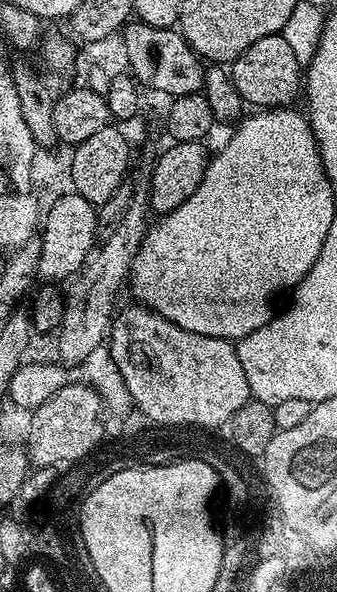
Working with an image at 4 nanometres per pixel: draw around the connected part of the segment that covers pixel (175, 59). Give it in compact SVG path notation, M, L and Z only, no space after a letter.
M133 20L124 27L125 58L129 61L128 69L132 77L142 87L152 88L162 95L182 98L196 94L203 86L203 62L190 48L185 37L176 29L156 30L140 20Z

